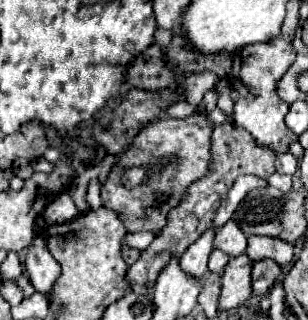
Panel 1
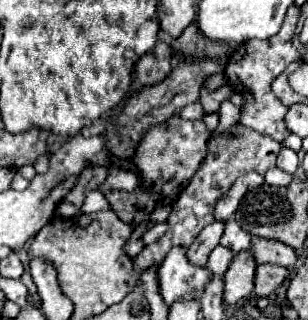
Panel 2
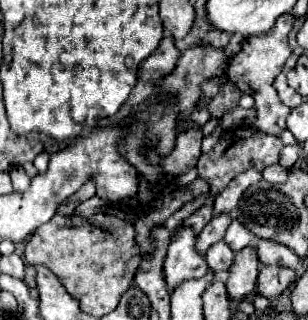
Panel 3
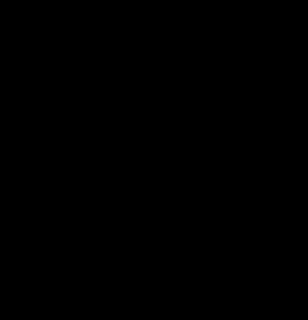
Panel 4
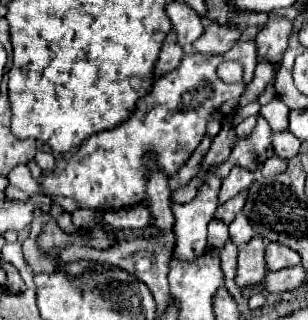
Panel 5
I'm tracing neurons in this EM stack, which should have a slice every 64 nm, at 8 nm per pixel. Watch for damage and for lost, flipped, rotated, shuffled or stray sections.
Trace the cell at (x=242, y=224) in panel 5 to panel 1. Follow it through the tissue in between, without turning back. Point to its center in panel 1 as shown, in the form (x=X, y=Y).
(x=230, y=239)

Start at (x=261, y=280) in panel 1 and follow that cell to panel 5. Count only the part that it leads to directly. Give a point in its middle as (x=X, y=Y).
(x=289, y=279)

